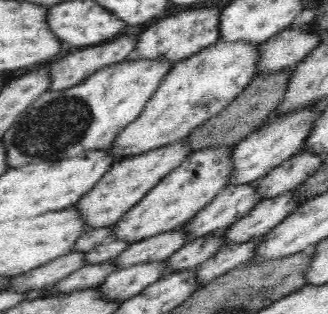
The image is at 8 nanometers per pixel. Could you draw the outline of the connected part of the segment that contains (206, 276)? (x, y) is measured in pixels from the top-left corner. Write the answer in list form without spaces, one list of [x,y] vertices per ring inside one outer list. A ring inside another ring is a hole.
[[[263,236],[252,237],[249,241],[231,244],[219,250],[211,259],[201,263],[196,268],[196,277],[200,282],[199,287],[211,283],[213,279],[229,273],[237,265],[245,263],[253,258],[257,245],[261,243]]]

